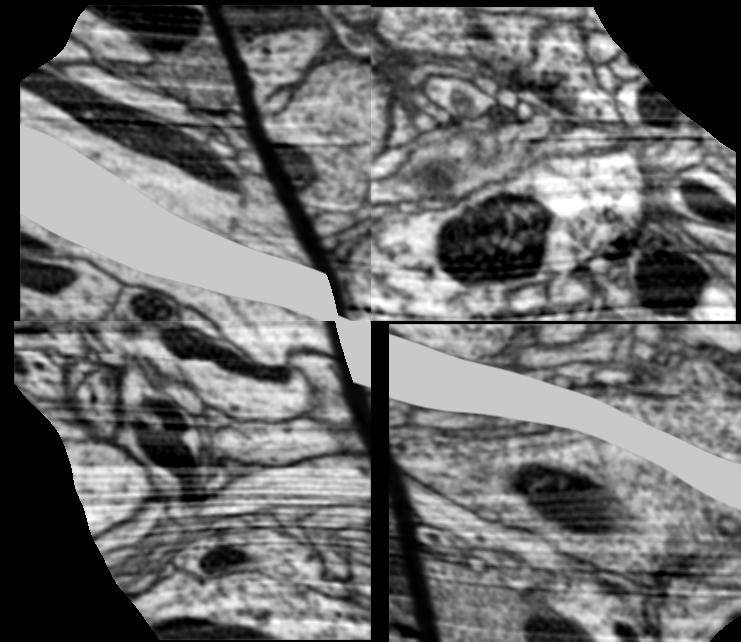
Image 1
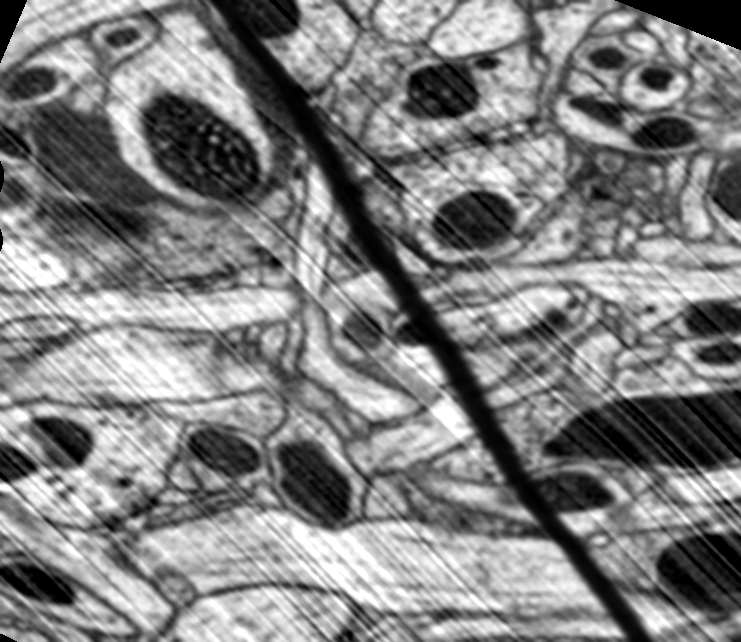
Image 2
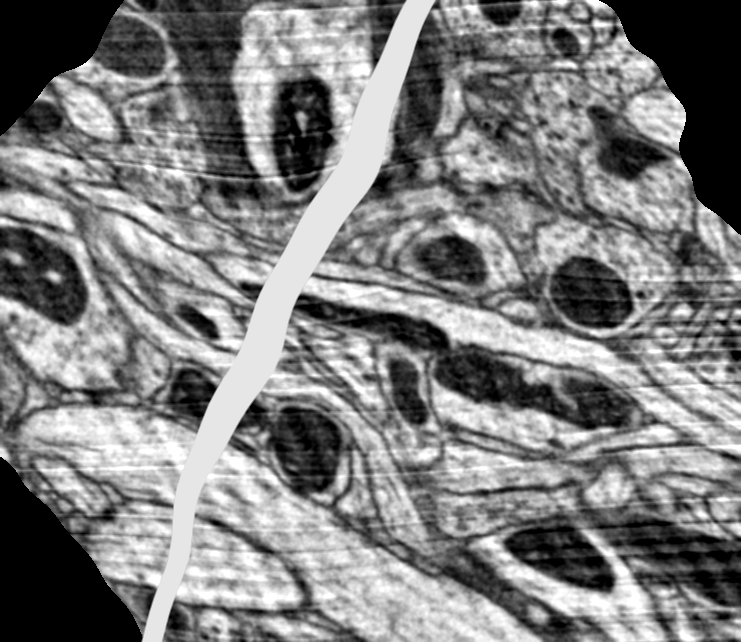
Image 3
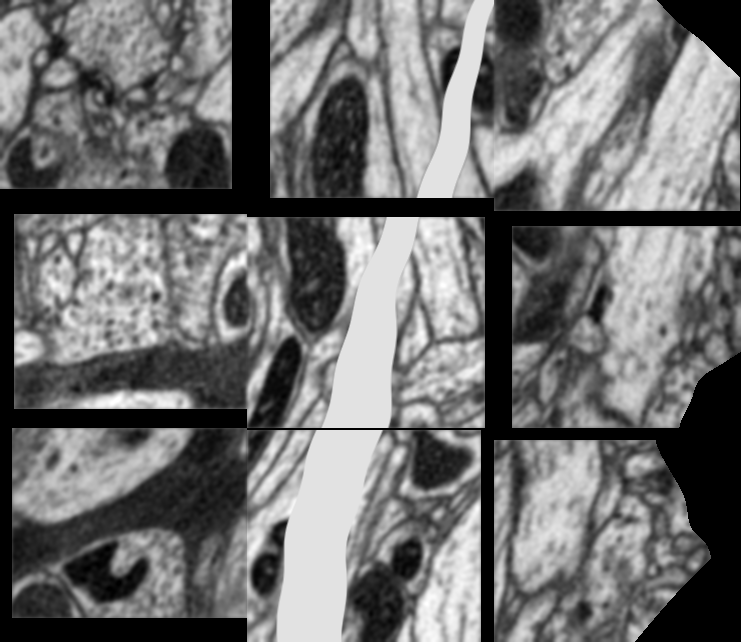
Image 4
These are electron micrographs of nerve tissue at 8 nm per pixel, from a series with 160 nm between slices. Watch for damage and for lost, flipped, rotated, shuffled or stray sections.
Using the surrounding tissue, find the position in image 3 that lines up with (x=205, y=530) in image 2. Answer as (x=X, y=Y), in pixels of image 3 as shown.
(x=154, y=439)

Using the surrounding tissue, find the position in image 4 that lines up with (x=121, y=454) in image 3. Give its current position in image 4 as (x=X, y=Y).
(x=466, y=609)

